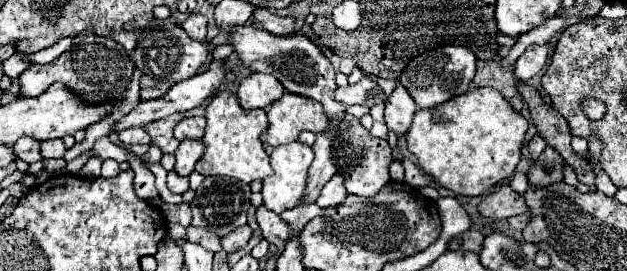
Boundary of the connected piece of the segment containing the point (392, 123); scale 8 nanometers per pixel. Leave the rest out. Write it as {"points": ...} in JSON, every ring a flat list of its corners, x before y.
{"points":[[398,85,388,101,386,101,386,111,384,111,384,119,386,119,386,125,390,131,394,131,398,137,400,135,406,135,408,129,410,129,410,123,412,123,412,117,416,113,416,103,412,101,412,97,408,95,408,91]]}

